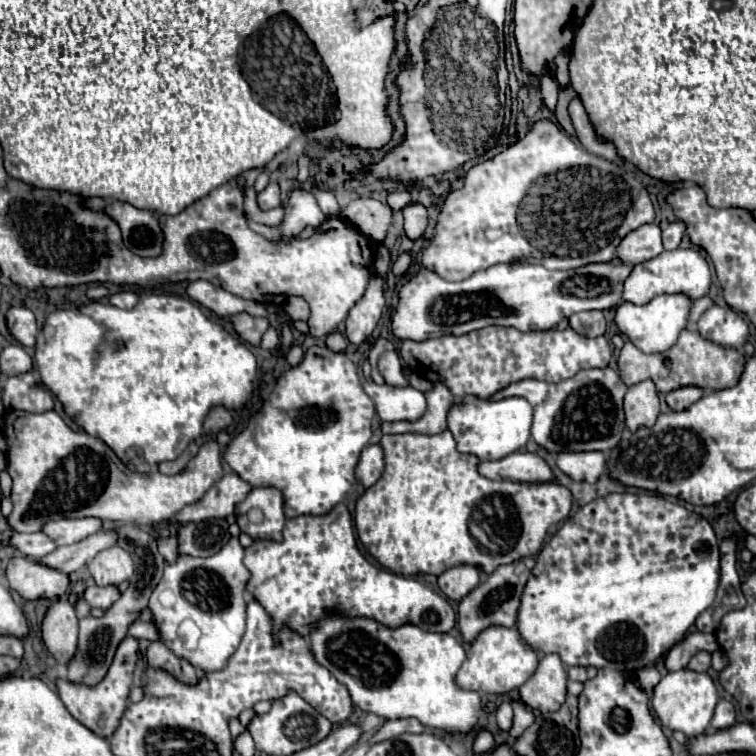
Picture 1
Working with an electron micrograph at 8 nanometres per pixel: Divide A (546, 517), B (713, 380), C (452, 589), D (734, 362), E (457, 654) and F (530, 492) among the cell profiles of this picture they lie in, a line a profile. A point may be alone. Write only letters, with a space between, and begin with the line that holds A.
A F
B D
C
E

